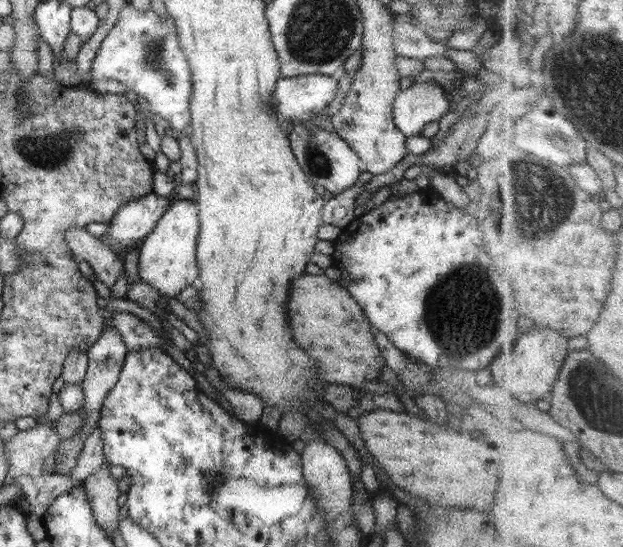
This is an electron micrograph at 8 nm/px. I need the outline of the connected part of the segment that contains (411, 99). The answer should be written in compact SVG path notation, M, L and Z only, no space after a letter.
M430 81L399 90L393 103L393 122L406 138L420 135L428 123L439 121L452 105L450 90Z

